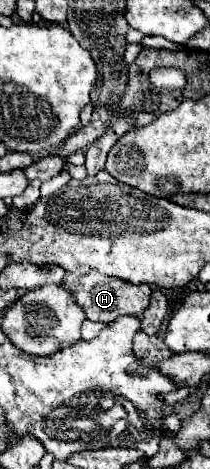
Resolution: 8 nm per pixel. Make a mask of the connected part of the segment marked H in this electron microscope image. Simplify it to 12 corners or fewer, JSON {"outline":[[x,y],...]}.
{"outline":[[99,273],[67,275],[65,289],[87,319],[139,315],[149,285]]}

